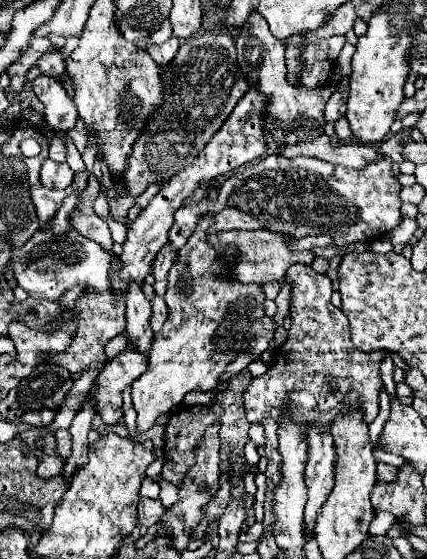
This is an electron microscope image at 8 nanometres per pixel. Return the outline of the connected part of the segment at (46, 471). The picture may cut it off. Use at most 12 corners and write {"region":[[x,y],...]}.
{"region":[[43,454],[37,474],[51,478],[61,473],[63,460]]}

